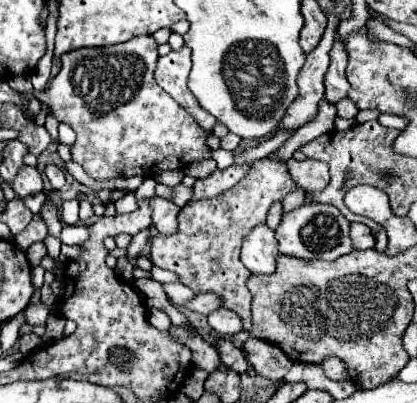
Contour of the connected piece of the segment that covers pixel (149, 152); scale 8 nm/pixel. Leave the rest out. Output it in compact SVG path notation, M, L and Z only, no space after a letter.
M133 37L125 43L119 43L119 45L109 45L109 47L87 47L87 49L75 49L75 51L69 51L61 57L61 73L57 77L53 77L47 85L47 89L35 93L35 97L43 103L47 103L53 111L53 115L71 125L73 131L77 133L77 141L71 145L71 159L75 163L79 163L85 173L93 179L119 179L119 177L131 177L139 171L143 171L145 167L145 177L155 177L157 173L161 171L173 171L173 169L183 169L187 165L191 165L193 161L201 161L201 159L211 159L211 147L207 145L207 139L209 139L209 131L205 131L203 127L197 127L197 121L191 119L191 115L175 103L175 99L171 95L165 95L165 91L161 91L161 87L155 83L155 67L157 67L157 43L153 37Z

